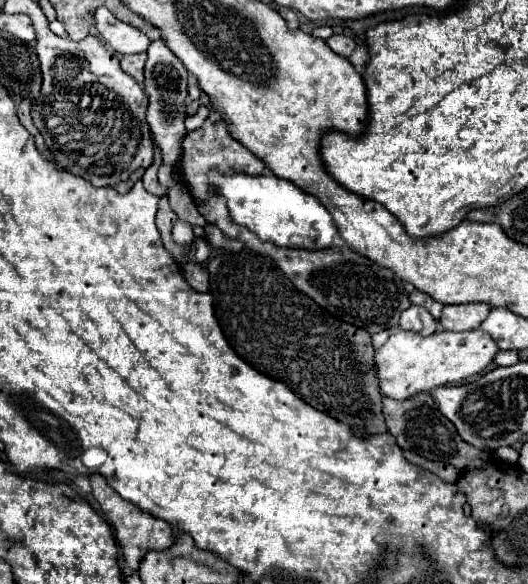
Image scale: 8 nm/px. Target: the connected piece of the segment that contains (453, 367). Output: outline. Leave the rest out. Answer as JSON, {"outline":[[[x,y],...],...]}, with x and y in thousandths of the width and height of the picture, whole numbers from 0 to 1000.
{"outline":[[[752,565],[714,603],[710,603],[710,623],[714,623],[714,644],[718,644],[718,664],[729,678],[748,685],[767,685],[790,671],[813,671],[828,661],[847,658],[869,658],[881,647],[892,647],[907,637],[915,637],[945,603],[938,582],[922,572],[903,565],[884,568],[850,568],[835,565],[820,575],[790,575],[786,568]]]}

